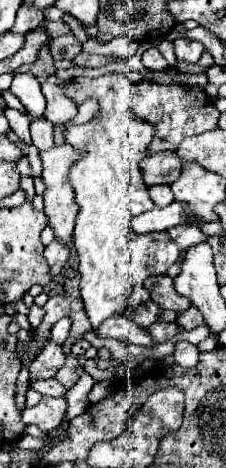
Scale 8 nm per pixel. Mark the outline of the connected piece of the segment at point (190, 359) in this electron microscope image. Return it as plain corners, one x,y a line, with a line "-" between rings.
176,342
174,348
174,362
182,368
192,368
198,364
198,348
190,342

